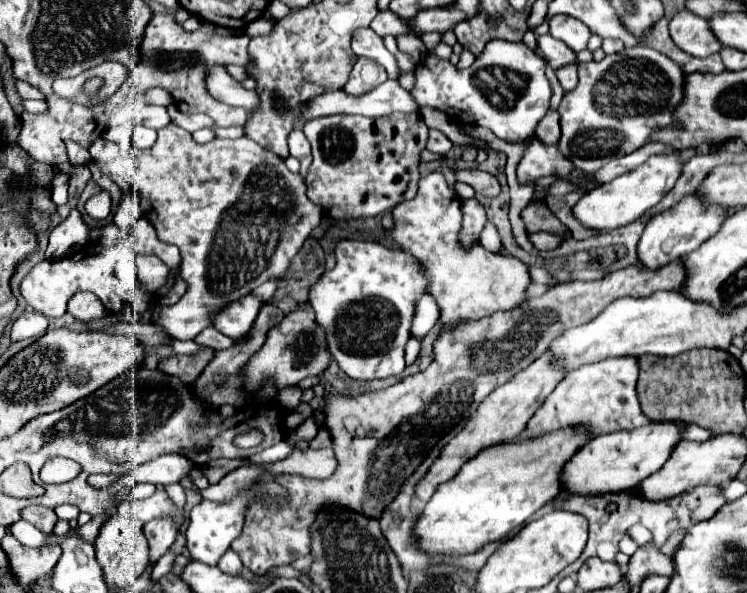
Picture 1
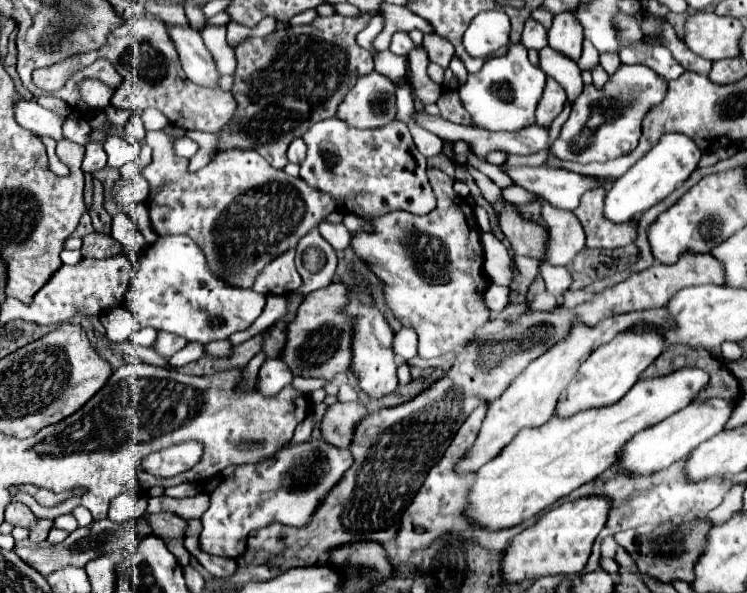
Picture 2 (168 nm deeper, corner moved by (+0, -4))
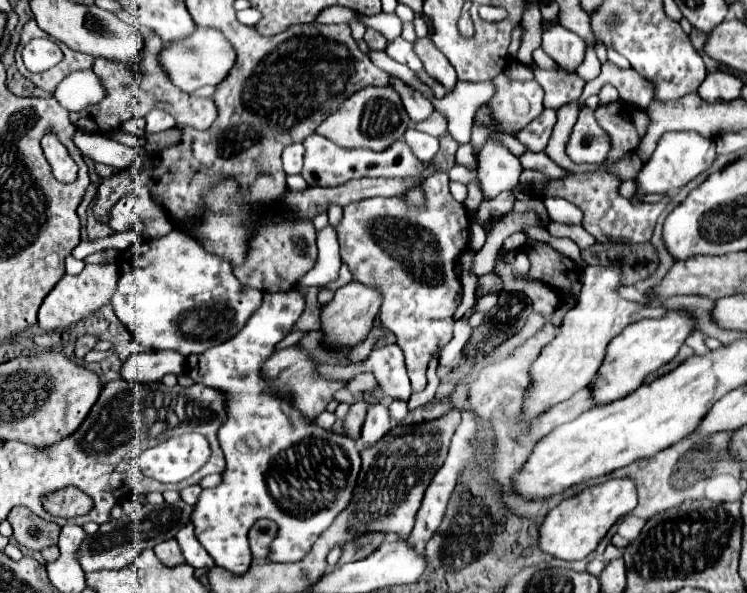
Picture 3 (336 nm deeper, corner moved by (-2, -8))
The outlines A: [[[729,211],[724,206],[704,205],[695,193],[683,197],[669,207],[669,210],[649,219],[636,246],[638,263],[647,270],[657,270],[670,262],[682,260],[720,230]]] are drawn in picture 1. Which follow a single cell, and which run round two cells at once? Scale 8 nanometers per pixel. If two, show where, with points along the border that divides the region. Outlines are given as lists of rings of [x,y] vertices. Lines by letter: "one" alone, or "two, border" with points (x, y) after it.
A: one

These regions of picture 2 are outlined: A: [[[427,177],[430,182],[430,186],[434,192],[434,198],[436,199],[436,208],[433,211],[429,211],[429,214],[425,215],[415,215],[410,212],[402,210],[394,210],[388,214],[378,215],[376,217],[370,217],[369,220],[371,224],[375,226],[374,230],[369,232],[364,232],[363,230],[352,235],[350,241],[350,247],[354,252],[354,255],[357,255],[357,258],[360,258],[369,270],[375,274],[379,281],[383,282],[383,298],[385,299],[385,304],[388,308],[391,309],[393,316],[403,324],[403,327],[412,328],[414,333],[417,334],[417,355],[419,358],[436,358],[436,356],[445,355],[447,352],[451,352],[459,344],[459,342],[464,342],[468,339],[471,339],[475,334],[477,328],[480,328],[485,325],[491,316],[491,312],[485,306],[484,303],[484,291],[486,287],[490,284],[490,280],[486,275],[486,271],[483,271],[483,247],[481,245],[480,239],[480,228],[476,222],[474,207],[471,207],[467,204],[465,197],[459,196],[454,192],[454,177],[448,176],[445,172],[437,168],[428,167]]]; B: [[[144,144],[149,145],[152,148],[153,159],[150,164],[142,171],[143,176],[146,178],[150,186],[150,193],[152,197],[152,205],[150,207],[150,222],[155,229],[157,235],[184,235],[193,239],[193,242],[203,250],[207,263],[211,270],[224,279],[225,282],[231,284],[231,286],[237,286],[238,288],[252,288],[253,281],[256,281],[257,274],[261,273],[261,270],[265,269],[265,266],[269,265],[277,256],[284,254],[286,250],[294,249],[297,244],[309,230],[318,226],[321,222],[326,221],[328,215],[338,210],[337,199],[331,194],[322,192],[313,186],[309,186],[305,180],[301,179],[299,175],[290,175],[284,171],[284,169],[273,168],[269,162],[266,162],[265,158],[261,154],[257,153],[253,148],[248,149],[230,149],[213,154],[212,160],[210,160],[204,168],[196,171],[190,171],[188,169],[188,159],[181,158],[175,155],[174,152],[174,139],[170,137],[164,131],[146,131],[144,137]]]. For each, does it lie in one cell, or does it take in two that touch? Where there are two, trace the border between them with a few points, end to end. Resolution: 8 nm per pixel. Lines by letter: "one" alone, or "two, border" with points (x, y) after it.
A: one
B: one

